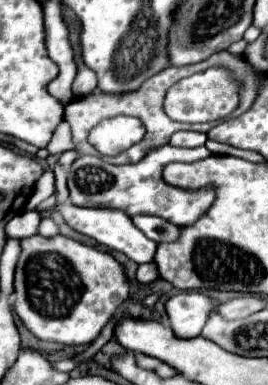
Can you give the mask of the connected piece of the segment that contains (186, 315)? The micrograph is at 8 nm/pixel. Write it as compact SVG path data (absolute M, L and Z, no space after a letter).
M181 292L165 304L171 328L179 338L195 338L201 334L207 316L219 308L219 300L201 292Z

